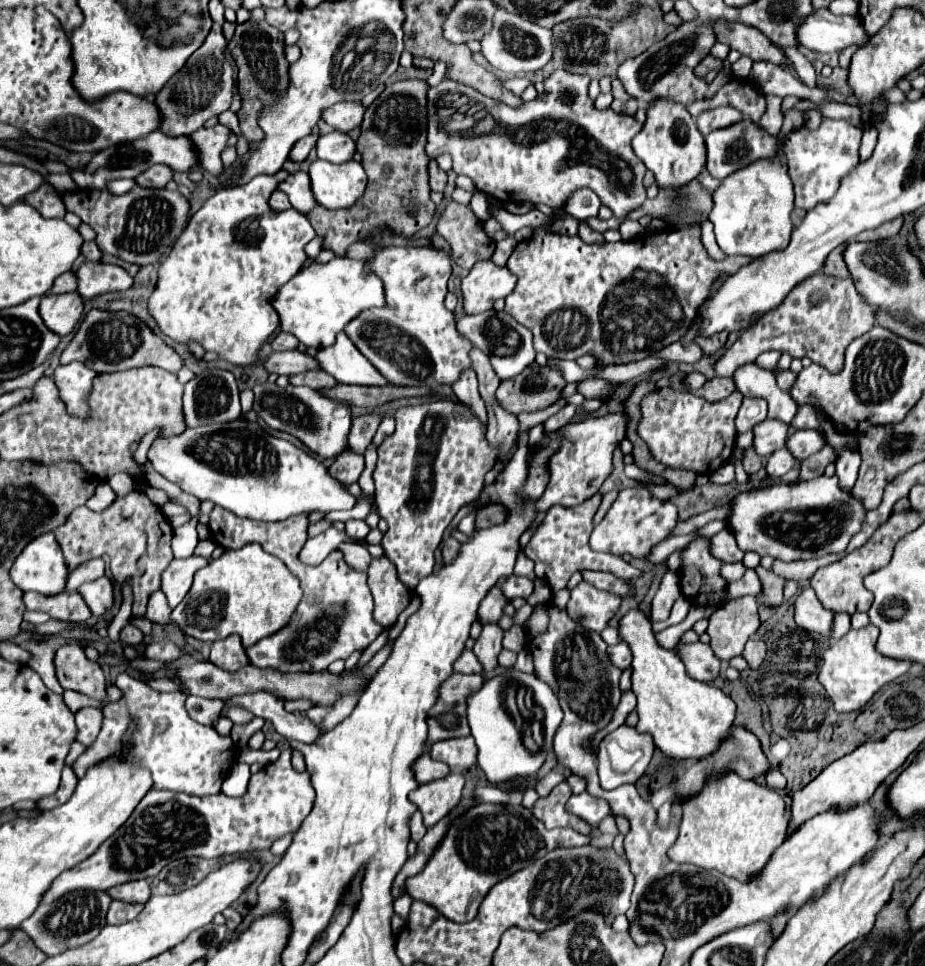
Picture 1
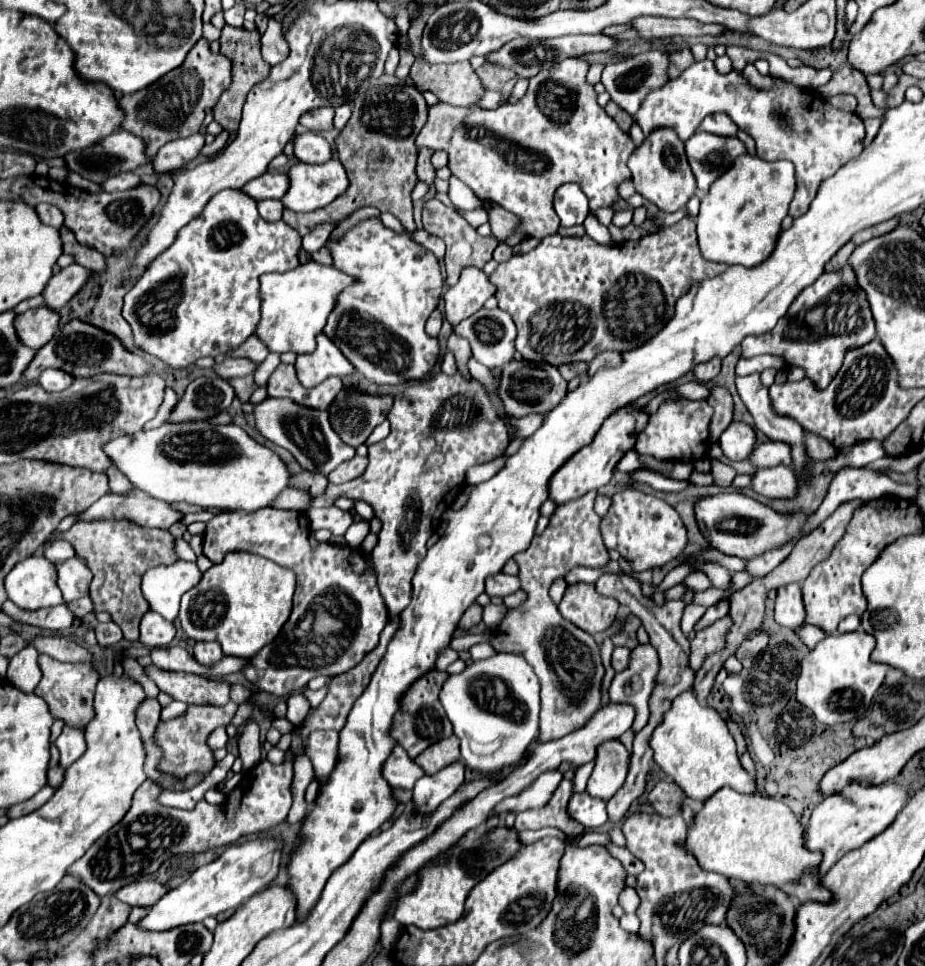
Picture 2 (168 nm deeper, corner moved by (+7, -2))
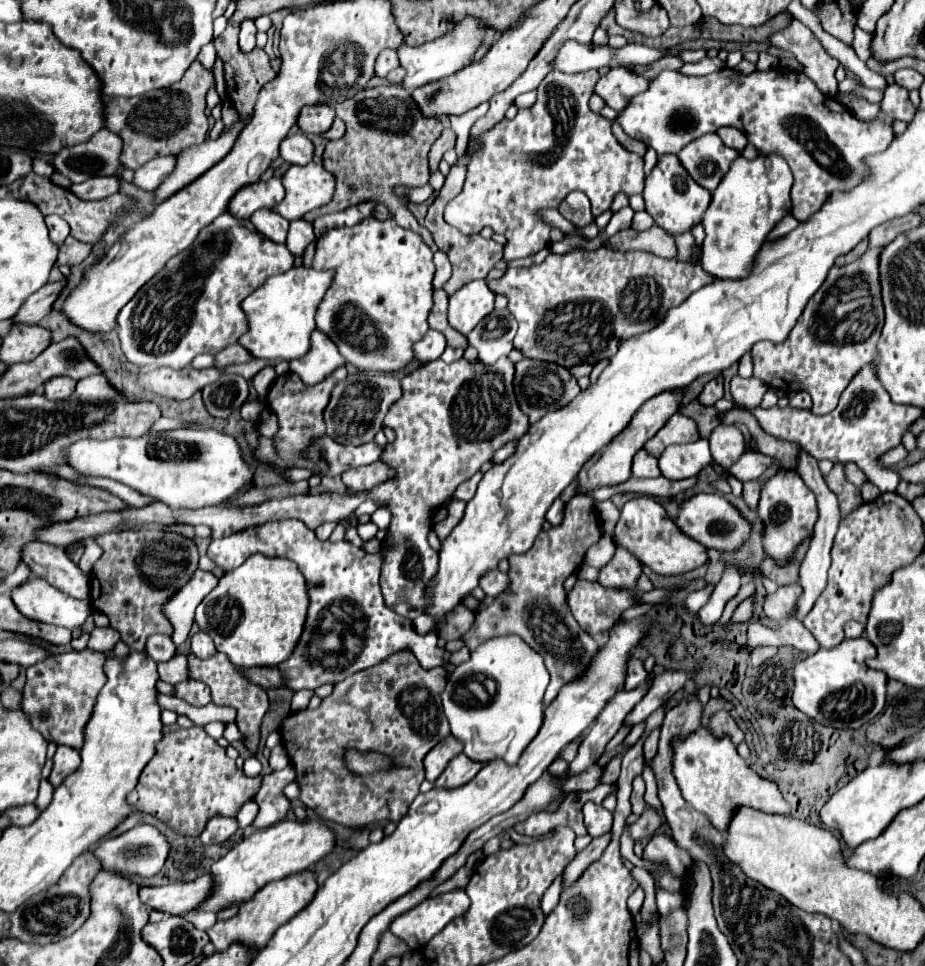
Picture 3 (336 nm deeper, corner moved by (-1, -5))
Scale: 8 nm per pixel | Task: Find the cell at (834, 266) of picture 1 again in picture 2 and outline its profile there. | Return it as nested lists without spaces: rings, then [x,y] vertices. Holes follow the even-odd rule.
[[[848,241],[848,245],[844,245],[844,249],[840,249],[830,261],[825,265],[825,271],[836,271],[842,269],[848,263],[848,257],[852,255],[852,251],[856,249],[856,245],[852,241]]]

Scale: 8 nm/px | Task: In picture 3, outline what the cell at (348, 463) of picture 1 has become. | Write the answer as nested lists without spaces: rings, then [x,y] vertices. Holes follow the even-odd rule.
[[[376,460],[376,462],[368,464],[368,466],[360,466],[360,468],[350,468],[350,470],[346,470],[346,472],[342,474],[342,482],[344,482],[348,488],[352,488],[352,490],[362,492],[362,490],[374,488],[374,486],[380,484],[380,482],[386,482],[386,480],[392,478],[392,476],[394,476],[394,470],[388,468],[384,462]]]

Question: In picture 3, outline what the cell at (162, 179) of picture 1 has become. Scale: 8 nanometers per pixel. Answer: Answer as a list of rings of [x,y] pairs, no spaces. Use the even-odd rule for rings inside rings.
[[[94,176],[82,184],[72,184],[70,190],[82,200],[104,200],[120,192],[120,180],[116,176]]]

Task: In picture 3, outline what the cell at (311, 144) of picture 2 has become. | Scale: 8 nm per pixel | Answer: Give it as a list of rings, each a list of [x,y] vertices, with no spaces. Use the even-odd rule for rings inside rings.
[[[304,134],[288,136],[280,144],[280,156],[290,164],[310,164],[314,158],[314,144]]]

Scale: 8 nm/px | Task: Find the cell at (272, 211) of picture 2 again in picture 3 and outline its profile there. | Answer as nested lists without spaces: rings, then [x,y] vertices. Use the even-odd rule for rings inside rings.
[[[262,208],[260,212],[254,212],[250,216],[252,224],[256,226],[258,232],[262,232],[266,238],[274,240],[274,242],[284,242],[286,234],[288,234],[288,220],[280,218],[278,212],[272,212],[270,208]]]

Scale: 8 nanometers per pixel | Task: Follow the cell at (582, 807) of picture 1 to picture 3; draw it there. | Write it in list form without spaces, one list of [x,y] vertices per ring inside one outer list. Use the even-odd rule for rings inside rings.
[[[586,802],[582,812],[584,812],[584,824],[592,838],[602,836],[612,830],[612,812],[608,812],[606,808],[602,808],[594,802]]]

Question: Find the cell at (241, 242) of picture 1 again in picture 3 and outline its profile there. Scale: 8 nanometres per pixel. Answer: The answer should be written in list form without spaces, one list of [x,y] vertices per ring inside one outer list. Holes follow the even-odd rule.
[[[230,212],[218,216],[184,252],[174,256],[150,282],[146,282],[136,296],[120,310],[118,334],[122,342],[122,352],[126,358],[140,368],[186,368],[198,354],[218,354],[228,344],[236,344],[240,336],[248,330],[248,316],[242,312],[242,302],[248,298],[264,280],[270,276],[288,272],[294,268],[294,254],[286,244],[276,244],[254,232],[250,220],[240,220]]]

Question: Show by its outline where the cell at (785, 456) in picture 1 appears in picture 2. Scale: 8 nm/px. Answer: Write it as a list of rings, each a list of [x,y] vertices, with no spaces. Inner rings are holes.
[[[778,465],[772,469],[760,469],[752,477],[752,489],[768,499],[794,499],[798,493],[798,481],[792,467]]]

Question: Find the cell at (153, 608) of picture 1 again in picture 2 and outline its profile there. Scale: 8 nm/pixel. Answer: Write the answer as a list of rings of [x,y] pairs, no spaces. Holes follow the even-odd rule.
[[[148,611],[146,617],[140,623],[140,643],[146,647],[168,647],[170,641],[174,639],[174,625],[164,621],[158,613]]]

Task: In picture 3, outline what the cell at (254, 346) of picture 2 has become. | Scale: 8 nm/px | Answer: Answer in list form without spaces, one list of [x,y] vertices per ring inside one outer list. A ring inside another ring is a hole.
[[[232,344],[216,354],[216,368],[224,370],[228,364],[246,364],[250,360],[254,360],[254,356],[248,356],[248,350],[240,348],[240,344]]]

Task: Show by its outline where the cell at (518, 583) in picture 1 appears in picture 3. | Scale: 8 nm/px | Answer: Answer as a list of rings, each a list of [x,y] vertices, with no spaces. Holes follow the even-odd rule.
[[[492,570],[488,576],[482,576],[480,588],[486,592],[486,596],[500,596],[508,590],[508,576],[500,570]]]

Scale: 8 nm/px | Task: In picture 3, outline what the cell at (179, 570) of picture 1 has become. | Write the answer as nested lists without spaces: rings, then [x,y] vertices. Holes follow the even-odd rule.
[[[196,570],[192,574],[192,580],[188,580],[188,584],[184,584],[184,588],[180,588],[180,592],[176,592],[176,596],[172,596],[172,600],[166,600],[164,604],[164,616],[168,616],[174,632],[172,632],[172,640],[176,646],[180,646],[194,624],[194,610],[196,606],[204,600],[204,596],[218,584],[218,578],[212,572],[204,572],[204,570]]]

